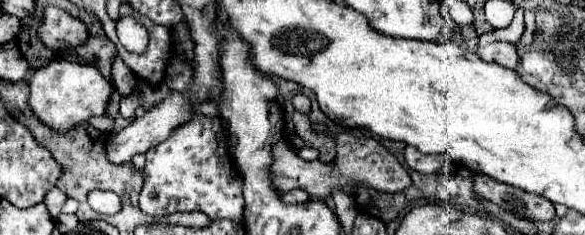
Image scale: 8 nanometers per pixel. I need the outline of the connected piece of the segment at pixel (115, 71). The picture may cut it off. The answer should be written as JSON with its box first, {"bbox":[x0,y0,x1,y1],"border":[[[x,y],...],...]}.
{"bbox":[112,57,136,95],"border":[[[120,57],[114,59],[112,63],[112,79],[116,83],[116,89],[120,95],[130,95],[132,93],[132,87],[136,87],[136,79],[134,79],[134,73],[132,71],[126,71],[126,63],[120,61]]]}

